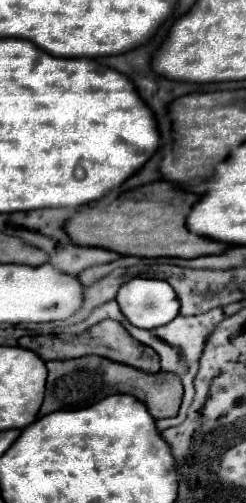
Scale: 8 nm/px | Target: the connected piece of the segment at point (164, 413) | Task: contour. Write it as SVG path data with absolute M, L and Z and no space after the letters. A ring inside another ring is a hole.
M88 355L88 357L68 359L68 361L48 361L46 367L48 367L46 397L38 417L44 417L60 409L82 409L116 393L128 393L138 401L142 401L154 419L166 419L166 417L178 415L180 399L182 399L182 381L176 373L158 371L152 375L152 373L136 371L122 363L108 361L98 355Z

